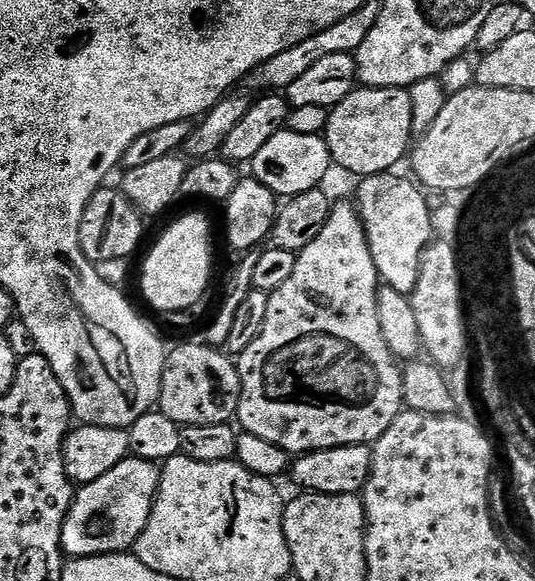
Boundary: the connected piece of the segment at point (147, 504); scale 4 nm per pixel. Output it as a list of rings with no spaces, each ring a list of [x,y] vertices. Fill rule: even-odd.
[[[129,457],[114,465],[110,473],[102,473],[98,481],[83,484],[75,492],[72,507],[62,525],[60,550],[72,559],[85,559],[95,555],[118,555],[135,548],[152,512],[160,473],[157,464]]]

